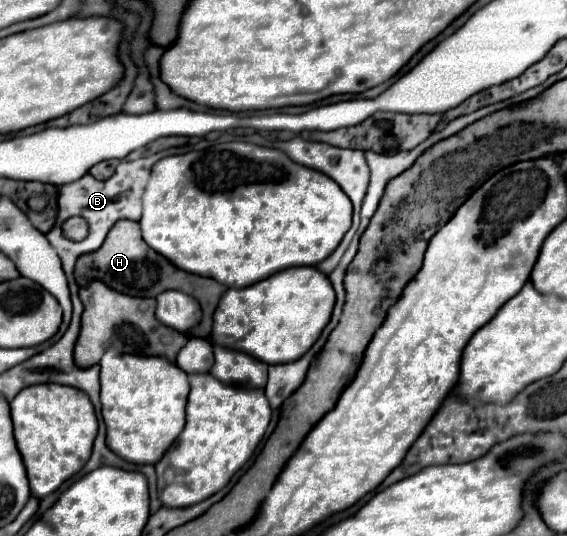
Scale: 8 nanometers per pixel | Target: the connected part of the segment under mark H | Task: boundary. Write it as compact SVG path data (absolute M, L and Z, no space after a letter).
M120 220L114 224L112 232L108 232L104 244L100 250L96 250L94 254L84 254L78 258L76 262L76 282L80 286L86 286L88 280L102 280L106 286L110 286L116 292L128 294L128 296L140 296L140 298L156 298L160 292L166 290L180 290L180 292L188 292L188 296L194 296L204 312L204 320L200 324L200 328L196 328L196 336L200 338L208 338L210 330L212 330L212 314L216 310L216 304L220 302L220 296L226 292L226 286L212 280L212 278L202 278L196 274L188 274L180 268L176 268L170 260L166 260L164 256L160 256L158 252L154 252L140 234L140 226L138 222L130 222L130 220Z

